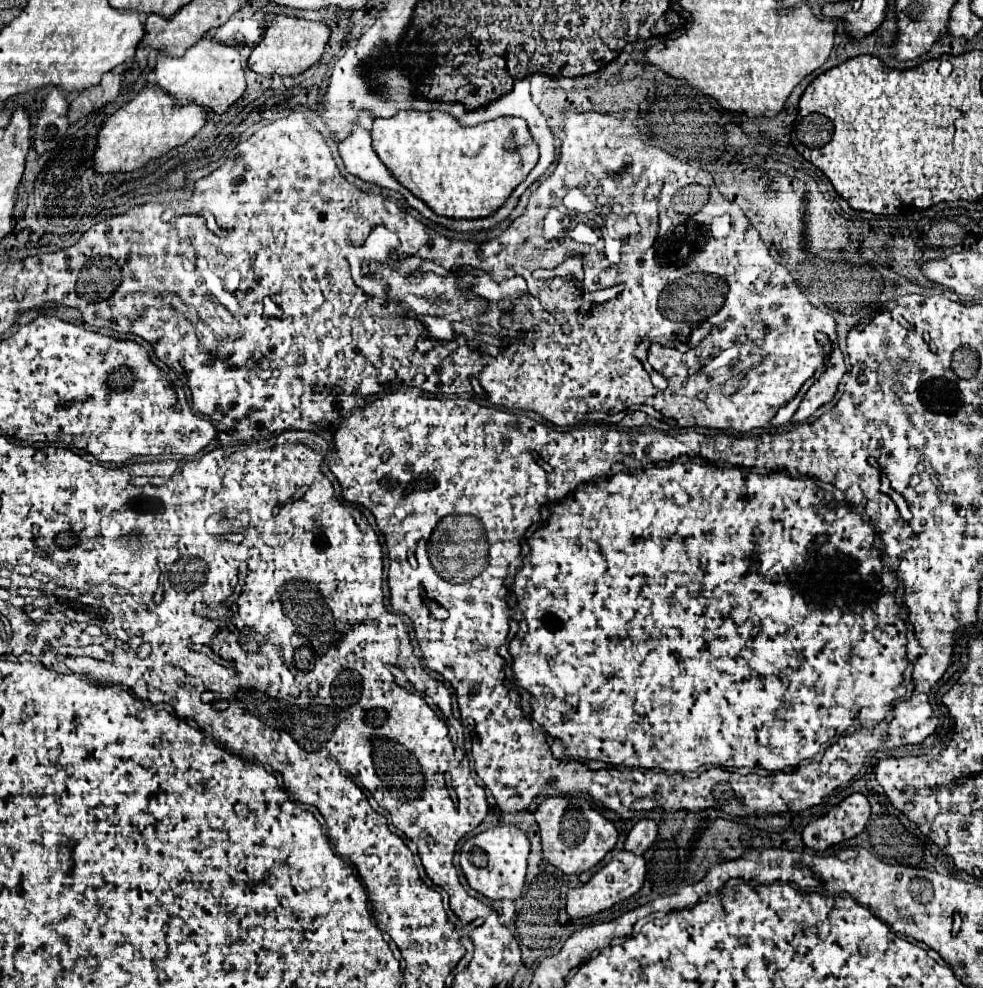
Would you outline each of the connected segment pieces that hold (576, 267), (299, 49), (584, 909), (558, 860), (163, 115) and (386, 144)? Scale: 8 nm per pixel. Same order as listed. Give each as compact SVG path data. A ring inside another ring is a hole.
M576 255L565 260L555 270L545 270L545 274L543 274L541 270L535 270L533 272L533 277L537 279L549 279L554 277L566 277L568 275L568 277L571 276L581 284L583 274L583 263L581 256Z
M269 14L273 22L263 32L263 40L253 48L251 58L247 62L249 70L263 74L263 76L299 76L315 62L321 60L323 50L329 42L329 28L323 22L309 22L305 18L291 18L291 16L277 16Z
M621 850L613 856L611 862L607 862L599 872L595 872L587 884L567 892L567 914L569 914L569 918L587 918L587 916L597 914L601 910L607 910L613 904L639 892L643 882L645 882L645 860L643 860L643 856L633 856L631 852Z
M549 796L535 810L543 858L565 874L581 874L597 866L617 844L615 824L603 818L587 800L571 796Z
M145 88L131 102L127 102L127 106L109 116L105 126L99 130L93 170L97 174L141 170L151 160L189 142L203 128L205 118L207 112L203 108L197 108L195 104L187 104L187 108L177 108L175 100L167 92L161 92L161 88Z
M397 112L393 118L377 118L373 122L373 148L387 170L409 190L421 198L437 216L447 218L487 218L495 214L511 196L511 192L527 178L539 160L539 146L533 140L527 122L521 118L497 118L473 128L465 128L443 112Z

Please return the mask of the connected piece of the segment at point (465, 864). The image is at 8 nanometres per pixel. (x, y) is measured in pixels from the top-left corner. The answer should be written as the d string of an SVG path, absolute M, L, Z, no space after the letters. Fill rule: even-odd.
M495 826L473 838L461 848L461 870L469 886L489 900L517 900L523 892L527 872L529 838L517 826Z

